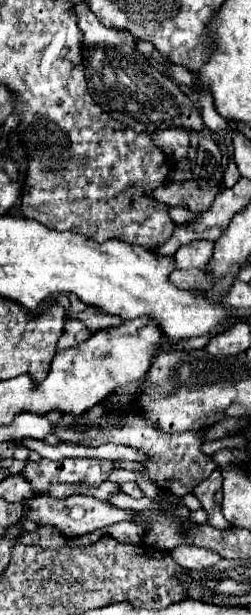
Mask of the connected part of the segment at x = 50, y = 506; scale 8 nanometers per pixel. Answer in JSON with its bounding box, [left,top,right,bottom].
[24,496,138,536]

